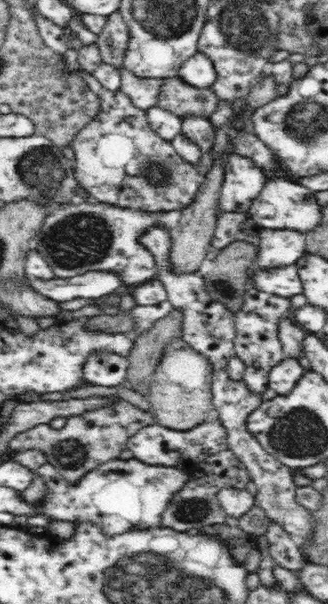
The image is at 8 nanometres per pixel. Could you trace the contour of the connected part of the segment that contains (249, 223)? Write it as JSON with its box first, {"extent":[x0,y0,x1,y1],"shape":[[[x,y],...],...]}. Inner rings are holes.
{"extent":[211,211,263,251],"shape":[[[221,211],[219,215],[211,244],[212,249],[218,251],[237,241],[258,247],[263,229],[258,226],[249,213]]]}

